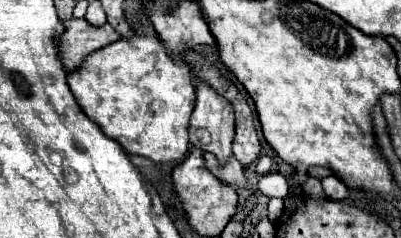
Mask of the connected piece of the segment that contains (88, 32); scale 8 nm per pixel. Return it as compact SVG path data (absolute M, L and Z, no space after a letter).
M68 19L64 33L60 35L58 55L66 71L74 71L86 59L86 55L120 41L122 37L106 23L106 27L90 27L86 19Z

